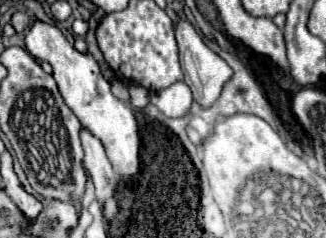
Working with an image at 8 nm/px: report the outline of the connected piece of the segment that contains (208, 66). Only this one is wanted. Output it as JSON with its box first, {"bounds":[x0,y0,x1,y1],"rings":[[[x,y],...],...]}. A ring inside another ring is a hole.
{"bounds":[175,19,233,109],"rings":[[[185,19],[179,21],[177,25],[177,31],[175,31],[175,37],[177,37],[177,47],[179,47],[179,59],[181,59],[181,69],[183,69],[183,75],[185,75],[185,83],[191,87],[193,91],[193,99],[195,103],[201,107],[201,109],[209,109],[221,95],[221,89],[225,85],[225,81],[229,81],[229,77],[233,75],[231,67],[215,53],[211,51],[203,37],[199,35],[199,31],[195,31],[195,27],[191,23],[187,23]]]}

